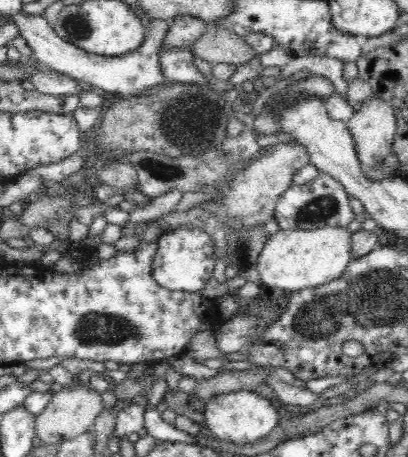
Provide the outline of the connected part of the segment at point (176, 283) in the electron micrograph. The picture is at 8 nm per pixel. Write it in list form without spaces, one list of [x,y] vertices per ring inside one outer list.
[[[179,227],[173,233],[159,237],[157,251],[153,254],[152,274],[155,281],[174,292],[203,290],[215,267],[216,243],[206,231],[198,227]]]

